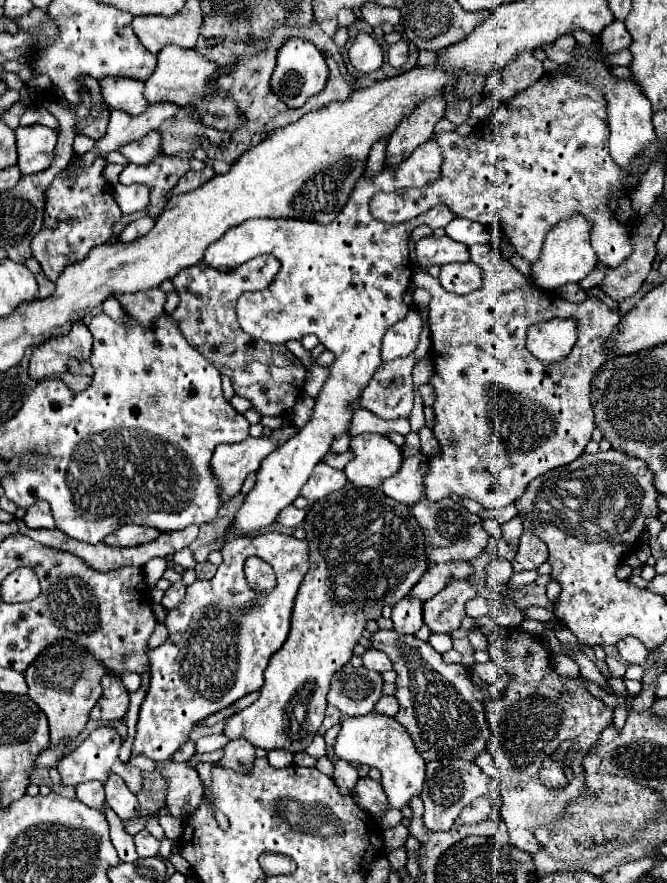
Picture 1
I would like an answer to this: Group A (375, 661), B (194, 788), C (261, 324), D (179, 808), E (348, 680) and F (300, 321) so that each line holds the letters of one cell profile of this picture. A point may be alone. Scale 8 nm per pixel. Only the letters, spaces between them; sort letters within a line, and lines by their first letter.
A
B D
C F
E

